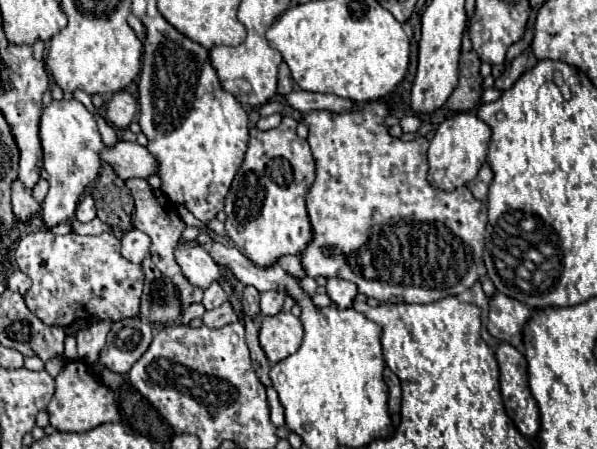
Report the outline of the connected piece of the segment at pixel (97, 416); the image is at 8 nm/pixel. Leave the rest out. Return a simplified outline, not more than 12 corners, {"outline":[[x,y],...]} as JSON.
{"outline":[[69,361],[47,405],[57,431],[121,419],[113,391]]}

